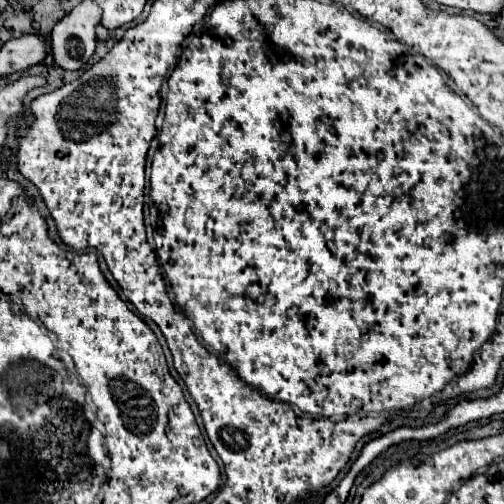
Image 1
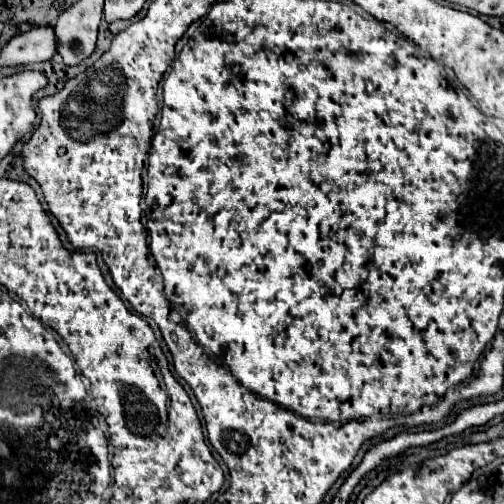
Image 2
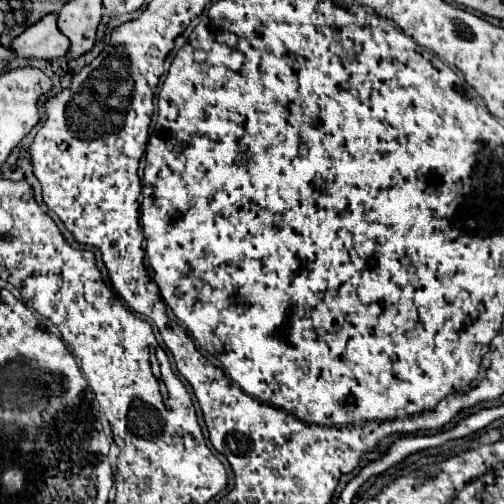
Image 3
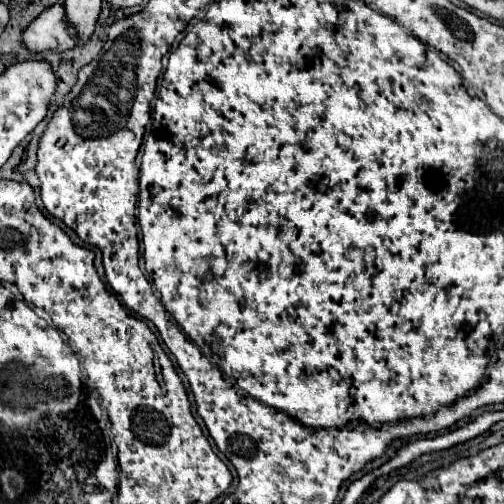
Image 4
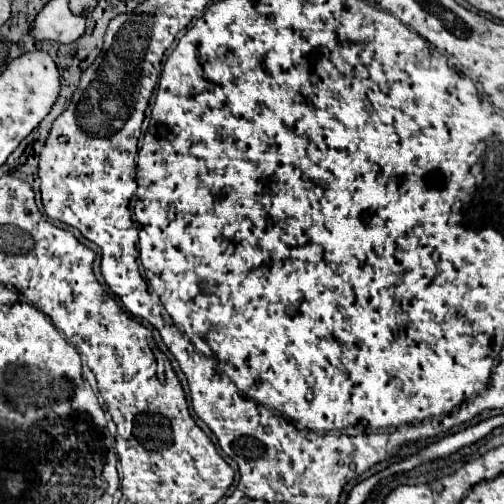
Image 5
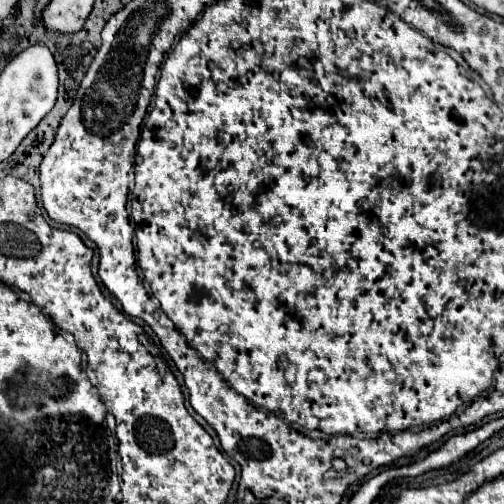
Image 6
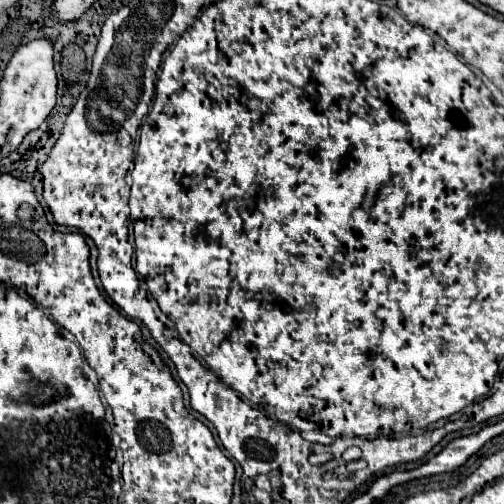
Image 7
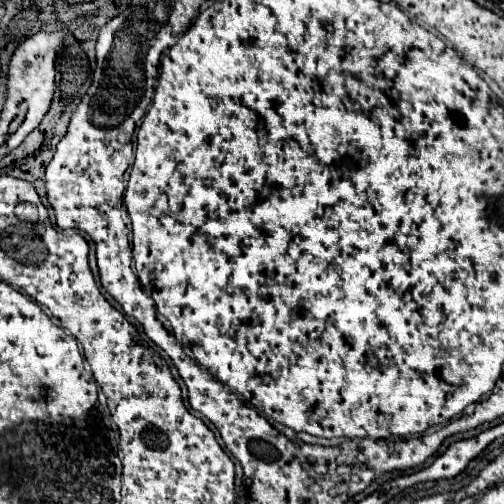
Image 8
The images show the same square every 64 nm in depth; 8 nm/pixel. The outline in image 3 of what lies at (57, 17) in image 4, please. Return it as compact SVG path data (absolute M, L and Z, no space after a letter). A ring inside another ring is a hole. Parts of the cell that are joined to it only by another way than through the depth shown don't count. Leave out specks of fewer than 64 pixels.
M56 14L44 16L34 26L26 28L18 38L10 42L10 52L18 58L52 60L62 58L68 50L68 40L56 26Z

